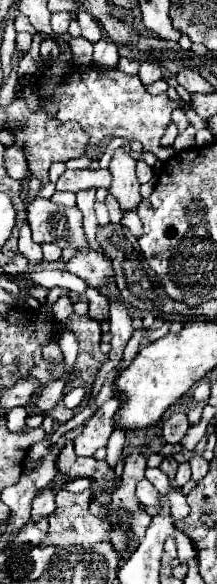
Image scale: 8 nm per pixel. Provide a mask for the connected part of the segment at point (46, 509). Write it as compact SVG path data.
M45 488L31 502L31 518L33 520L47 518L53 510L55 510L55 492L51 488Z

